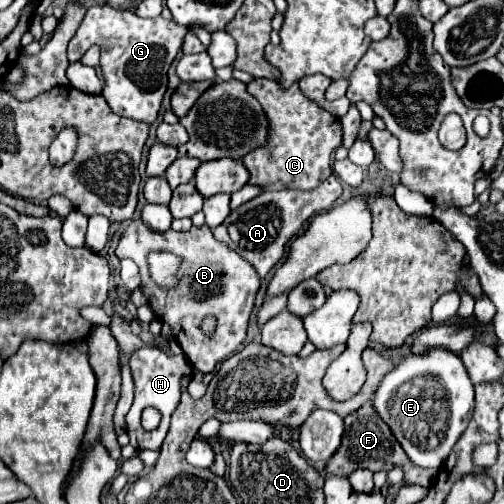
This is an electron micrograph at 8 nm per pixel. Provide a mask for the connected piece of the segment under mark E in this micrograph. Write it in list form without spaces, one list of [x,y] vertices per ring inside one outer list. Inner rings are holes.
[[[434,348],[424,356],[406,356],[384,376],[374,394],[374,408],[390,426],[408,458],[420,468],[438,470],[466,430],[475,407],[475,392],[458,354]]]

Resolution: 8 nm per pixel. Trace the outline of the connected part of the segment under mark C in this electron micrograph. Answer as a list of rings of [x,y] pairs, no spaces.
[[[256,78],[248,84],[250,94],[258,98],[262,110],[268,118],[268,142],[242,158],[244,166],[250,172],[250,184],[262,186],[262,190],[314,190],[332,174],[332,154],[342,144],[342,126],[336,116],[322,110],[314,100],[306,98],[298,84],[292,84],[288,90],[282,90],[276,80]]]

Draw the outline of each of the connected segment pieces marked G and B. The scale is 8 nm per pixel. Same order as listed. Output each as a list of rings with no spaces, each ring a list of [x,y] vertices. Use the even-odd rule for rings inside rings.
[[[94,4],[88,8],[78,34],[68,44],[68,60],[78,62],[90,46],[98,46],[102,52],[100,62],[106,82],[102,96],[108,106],[120,116],[152,124],[158,118],[168,86],[166,72],[180,52],[186,34],[186,26],[178,26],[178,22],[162,16],[140,18],[130,10],[114,10],[108,4]]]
[[[136,218],[122,234],[116,256],[130,258],[138,264],[142,276],[142,292],[146,294],[150,308],[154,310],[158,320],[170,326],[172,336],[182,346],[184,354],[196,370],[210,374],[218,362],[230,358],[244,342],[246,324],[254,306],[256,292],[260,288],[260,278],[250,262],[246,262],[240,254],[234,254],[234,250],[230,250],[224,242],[216,242],[212,230],[206,224],[202,228],[192,226],[188,232],[174,232],[170,228],[160,234],[150,230],[140,218]],[[150,252],[172,252],[182,260],[176,272],[176,288],[166,290],[152,280],[146,260]],[[206,316],[216,318],[216,328],[210,334],[202,330]]]

